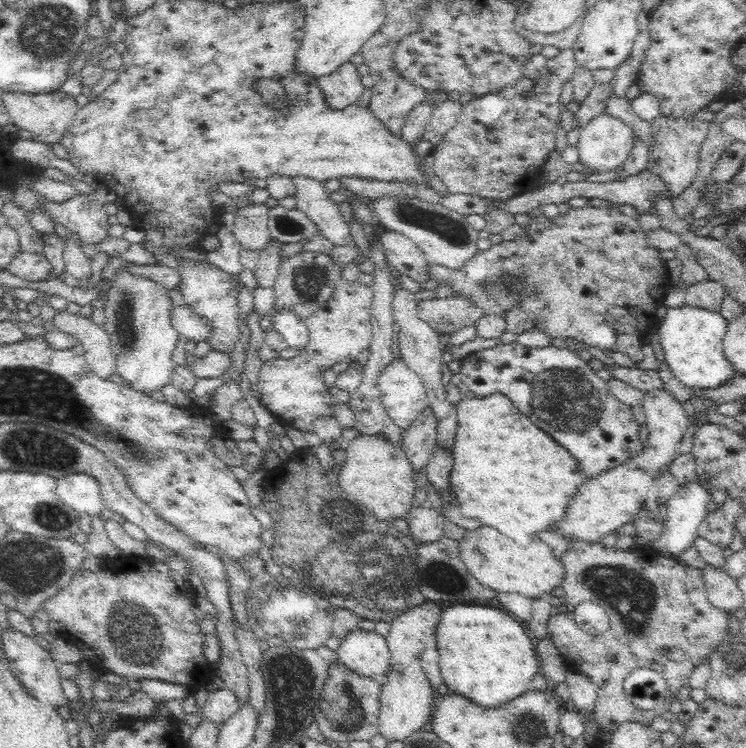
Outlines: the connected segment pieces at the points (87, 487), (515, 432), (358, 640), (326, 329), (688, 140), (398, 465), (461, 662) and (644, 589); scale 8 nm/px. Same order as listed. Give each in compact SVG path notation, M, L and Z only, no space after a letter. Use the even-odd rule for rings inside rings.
M73 472L57 479L56 492L63 504L78 514L99 516L106 508L99 482L86 473Z
M494 393L488 397L466 398L456 406L457 428L455 442L451 449L453 465L448 476L448 489L457 504L445 502L442 498L443 512L439 513L456 527L476 531L484 526L500 530L500 534L511 538L518 544L526 544L526 536L534 536L550 529L552 524L560 522L570 500L579 486L587 479L576 468L575 459L559 446L548 434L536 428L523 416L504 394Z
M354 628L341 639L335 652L340 663L360 676L384 680L389 668L387 637L377 631Z
M347 263L342 267L342 276L336 283L335 293L332 298L322 303L322 306L309 316L303 319L309 330L309 343L306 348L298 349L297 356L290 359L277 358L271 361L264 361L260 370L260 383L258 397L262 399L262 405L268 409L274 417L274 421L282 426L302 430L313 430L313 421L322 416L334 416L333 406L335 397L325 386L321 372L329 370L336 362L354 363L354 358L364 350L369 348L373 337L373 328L370 322L372 308L372 289L360 281L362 272L354 266L354 263Z
M658 115L650 122L652 146L648 148L648 158L645 170L650 170L666 185L666 194L670 199L682 194L696 179L698 168L698 152L708 132L708 121L694 116L674 118Z
M360 434L345 442L345 460L338 472L338 486L353 496L377 519L393 522L413 508L414 471L400 446L375 435Z
M477 604L442 608L434 631L439 669L447 688L480 706L492 708L520 696L539 673L535 639L527 626L507 611Z
M570 543L568 551L561 558L564 569L564 599L570 608L567 612L552 613L547 619L547 638L554 643L567 663L590 678L596 686L597 701L593 706L595 721L606 731L614 732L625 722L639 722L649 727L652 718L661 715L661 710L646 712L633 704L625 692L625 678L637 668L658 671L666 681L668 700L675 698L681 688L688 686L688 679L694 668L706 663L716 646L727 640L729 631L728 612L716 608L707 599L702 582L702 573L698 568L680 564L674 558L664 558L654 550L643 548L623 551L607 549L601 543ZM581 602L595 602L609 616L608 628L600 633L585 633L575 621L573 608Z

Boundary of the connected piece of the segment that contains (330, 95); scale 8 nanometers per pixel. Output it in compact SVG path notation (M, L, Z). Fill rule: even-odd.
M348 61L341 64L332 74L317 79L325 101L330 108L342 110L355 103L365 87L360 81L356 65Z

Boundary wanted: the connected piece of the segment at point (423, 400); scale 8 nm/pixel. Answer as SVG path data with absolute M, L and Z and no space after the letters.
M401 358L384 367L377 390L388 417L402 429L411 426L429 407L420 376Z

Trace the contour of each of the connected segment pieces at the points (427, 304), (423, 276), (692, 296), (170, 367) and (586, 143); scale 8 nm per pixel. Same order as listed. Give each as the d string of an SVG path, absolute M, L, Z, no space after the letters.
M455 295L423 299L416 310L418 317L438 333L454 333L464 325L474 326L485 314L469 297Z
M394 231L379 236L387 263L400 276L408 276L422 284L430 278L429 262L426 255L407 236Z
M715 280L697 282L686 288L686 304L692 308L701 308L712 312L721 312L722 301L727 295L725 288Z
M124 267L118 270L111 284L106 294L104 329L115 354L115 372L126 381L126 388L152 398L155 391L162 392L171 384L175 367L172 350L180 338L170 322L173 306L166 295L167 288L150 279L134 277Z
M599 114L579 132L576 144L579 162L598 173L618 169L630 155L632 135L633 130L624 122Z

